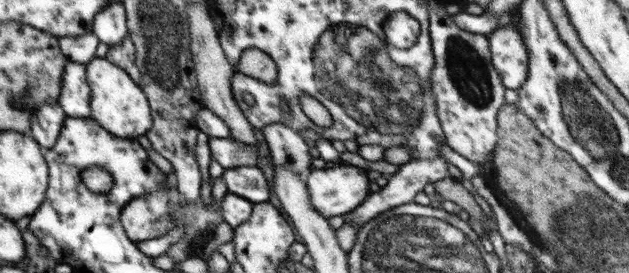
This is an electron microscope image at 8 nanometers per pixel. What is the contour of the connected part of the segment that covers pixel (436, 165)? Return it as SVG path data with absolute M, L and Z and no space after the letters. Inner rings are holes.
M438 153L437 157L430 160L412 159L410 162L406 162L400 165L396 175L388 177L388 183L382 186L378 192L372 192L370 195L363 199L358 207L355 207L350 213L348 213L348 219L345 223L355 223L361 228L367 221L380 215L382 212L392 208L410 203L413 201L414 196L419 192L423 191L424 185L428 183L434 183L435 181L452 177L448 171L448 161Z

